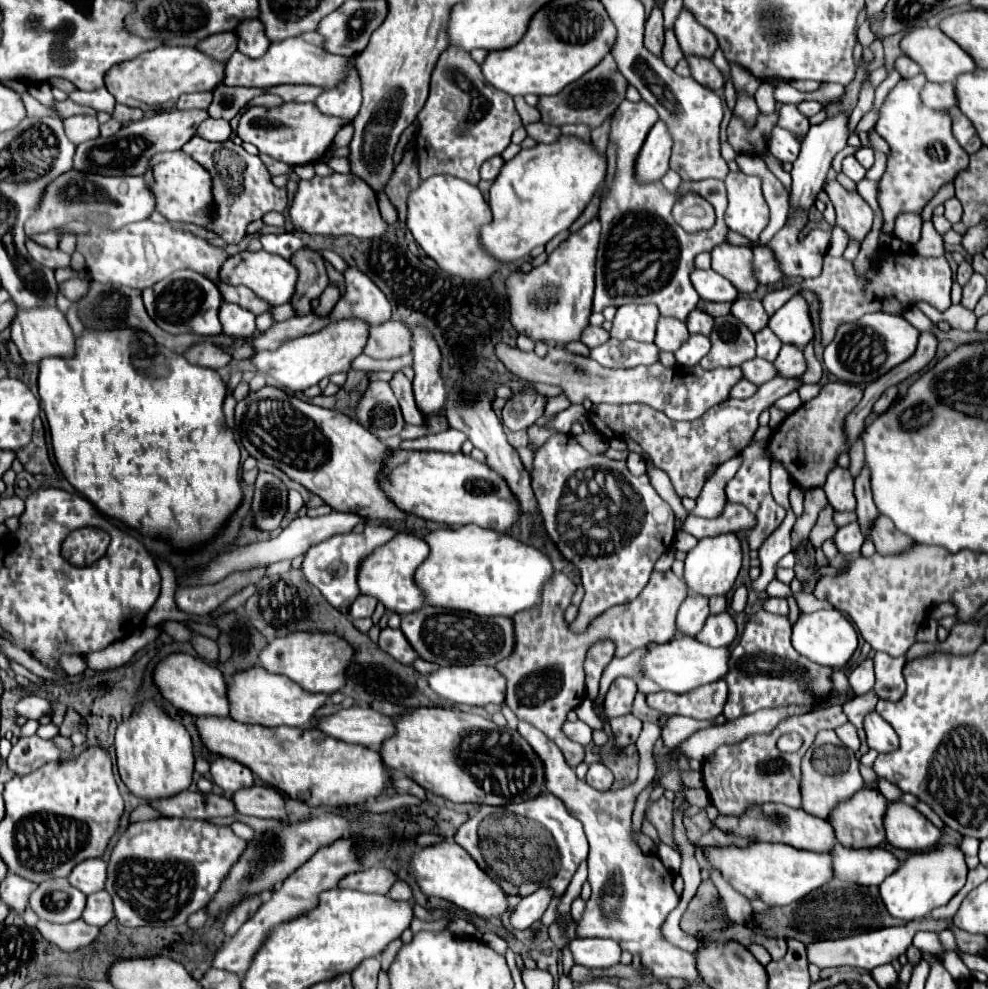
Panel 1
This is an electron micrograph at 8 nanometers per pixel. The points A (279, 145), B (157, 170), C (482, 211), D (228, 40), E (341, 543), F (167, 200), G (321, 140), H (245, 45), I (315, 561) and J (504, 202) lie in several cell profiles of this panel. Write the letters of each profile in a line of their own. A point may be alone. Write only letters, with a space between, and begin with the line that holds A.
A G
B F
C
D
E I
H
J

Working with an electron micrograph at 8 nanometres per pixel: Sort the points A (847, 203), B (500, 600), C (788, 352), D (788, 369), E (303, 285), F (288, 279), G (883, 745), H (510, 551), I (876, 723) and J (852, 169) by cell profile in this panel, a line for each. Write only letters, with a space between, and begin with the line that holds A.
A
B H
C D
E
F
G I
J

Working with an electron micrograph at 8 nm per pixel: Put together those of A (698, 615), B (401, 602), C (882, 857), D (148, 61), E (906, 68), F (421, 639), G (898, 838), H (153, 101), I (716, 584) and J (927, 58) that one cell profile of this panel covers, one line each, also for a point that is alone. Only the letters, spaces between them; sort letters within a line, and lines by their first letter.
A
B
C
D H
E
F
G
I
J

